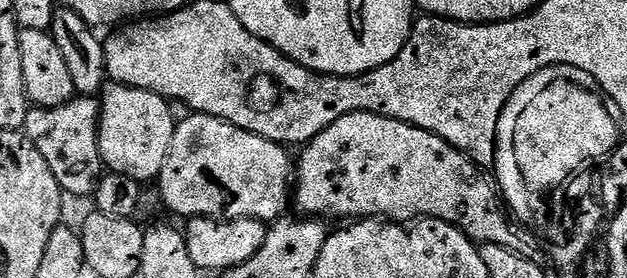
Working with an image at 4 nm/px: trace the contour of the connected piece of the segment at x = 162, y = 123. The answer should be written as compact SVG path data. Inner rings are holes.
M113 81L104 85L99 108L99 147L103 165L110 173L129 176L140 184L158 179L177 125L170 106L168 99L148 90Z

